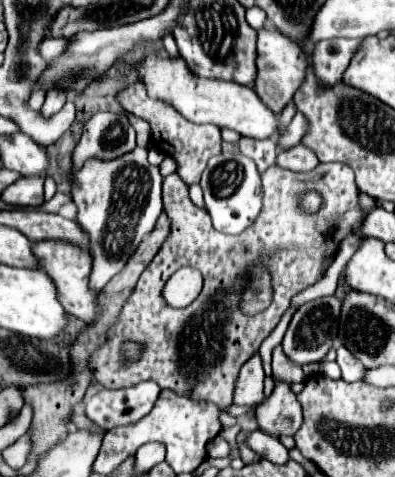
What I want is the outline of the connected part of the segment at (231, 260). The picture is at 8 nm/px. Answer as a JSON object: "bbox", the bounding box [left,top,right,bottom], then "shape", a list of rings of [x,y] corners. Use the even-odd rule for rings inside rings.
{"bbox":[90,162,368,410],"shape":[[[332,162],[332,164],[318,164],[312,172],[288,172],[280,166],[270,166],[262,174],[262,190],[264,190],[264,204],[250,228],[246,228],[238,236],[228,236],[218,232],[210,216],[204,208],[198,208],[190,196],[188,186],[180,176],[174,172],[164,178],[162,184],[162,196],[164,196],[164,210],[168,218],[172,220],[172,232],[168,240],[162,244],[160,252],[154,256],[150,266],[142,272],[136,292],[128,298],[128,304],[124,304],[124,312],[120,314],[120,324],[112,328],[108,334],[108,342],[98,348],[92,354],[90,368],[94,372],[94,378],[104,388],[128,388],[144,380],[156,382],[162,390],[174,390],[180,396],[188,396],[190,400],[204,400],[216,404],[220,410],[226,410],[234,404],[234,386],[238,380],[238,372],[242,364],[260,348],[262,340],[274,330],[284,310],[290,306],[290,298],[304,290],[306,286],[316,284],[326,276],[326,262],[336,256],[342,240],[350,236],[352,232],[360,230],[368,212],[360,206],[360,190],[354,182],[354,172],[350,166]],[[286,188],[326,188],[324,190],[324,208],[316,216],[300,214],[294,206],[286,206]],[[182,266],[194,266],[204,276],[204,288],[200,296],[188,304],[186,308],[172,308],[164,302],[162,288],[168,282],[168,278]],[[254,266],[266,266],[272,274],[272,304],[254,316],[248,316],[240,308],[242,290],[246,286],[246,272]],[[124,342],[134,342],[142,346],[142,352],[138,360],[124,362],[122,346]]]}

